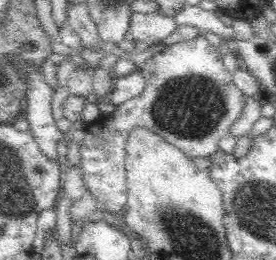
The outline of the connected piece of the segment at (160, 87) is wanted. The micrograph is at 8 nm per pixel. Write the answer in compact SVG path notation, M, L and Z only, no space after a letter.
M198 36L190 41L174 44L155 54L140 67L145 78L145 90L139 96L116 106L114 116L105 115L86 126L85 137L80 142L81 163L84 167L85 186L94 198L102 201L109 216L119 215L127 203L127 182L124 170L124 142L134 126L145 126L177 146L190 159L207 157L220 150L218 142L231 134L233 122L241 116L245 94L233 83L230 72L224 67L221 55L210 41Z

